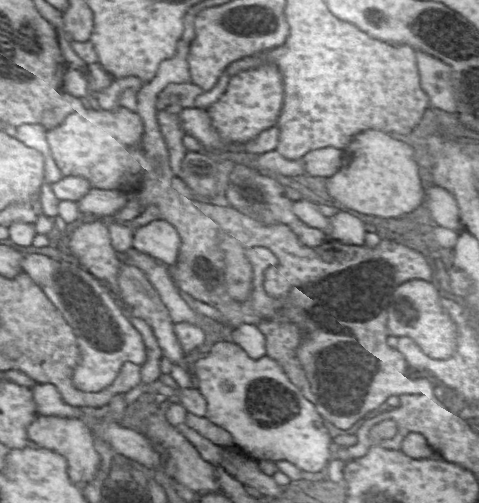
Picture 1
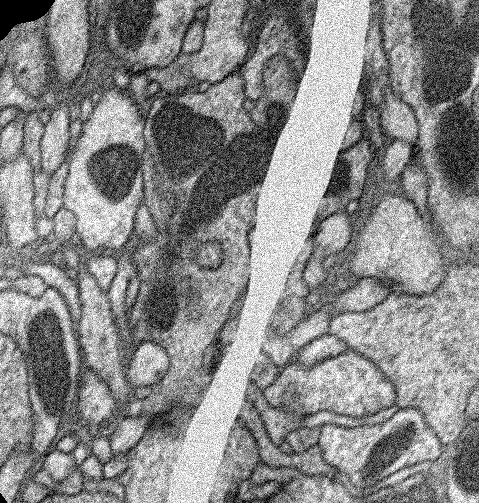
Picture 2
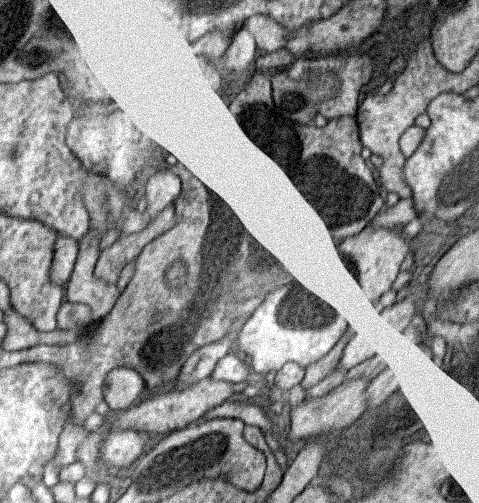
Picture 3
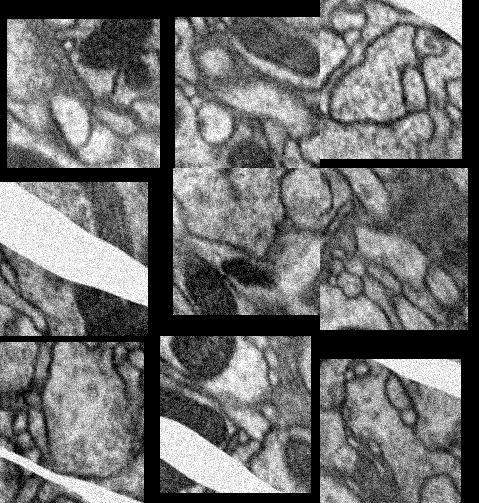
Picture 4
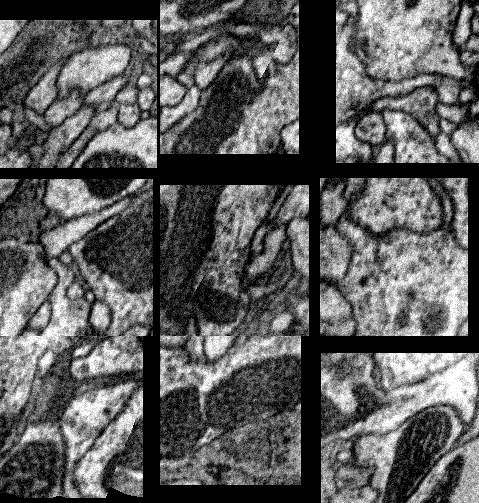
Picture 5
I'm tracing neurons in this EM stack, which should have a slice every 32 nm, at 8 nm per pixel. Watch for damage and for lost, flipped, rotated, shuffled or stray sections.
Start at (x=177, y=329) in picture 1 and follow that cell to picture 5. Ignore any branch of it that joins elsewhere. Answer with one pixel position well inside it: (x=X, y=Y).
(x=166, y=92)

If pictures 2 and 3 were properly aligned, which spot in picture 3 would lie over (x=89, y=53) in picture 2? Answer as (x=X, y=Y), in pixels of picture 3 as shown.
(x=453, y=243)

